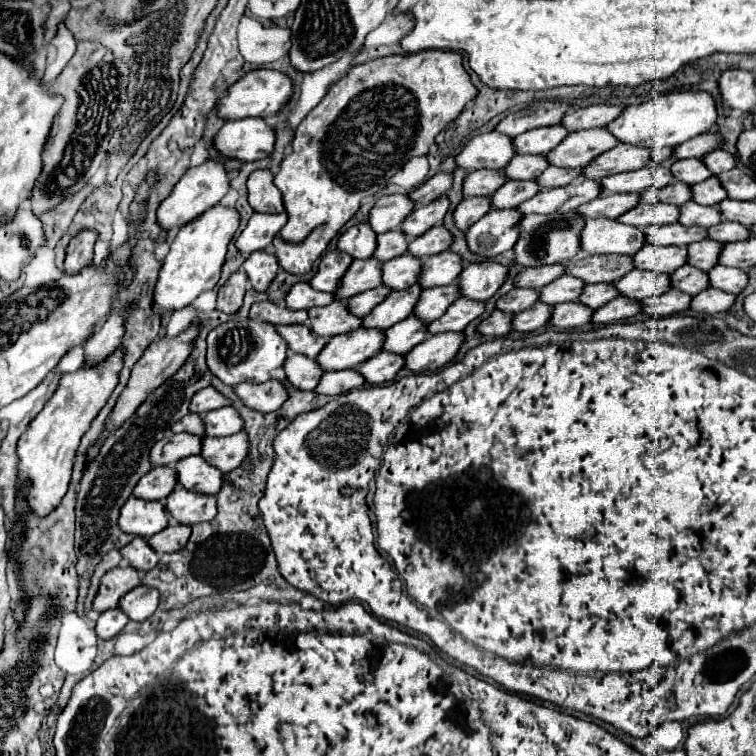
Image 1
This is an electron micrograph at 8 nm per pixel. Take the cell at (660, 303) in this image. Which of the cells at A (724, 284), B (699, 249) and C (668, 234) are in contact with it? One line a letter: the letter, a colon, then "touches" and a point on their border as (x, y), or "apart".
A: apart
B: apart
C: apart

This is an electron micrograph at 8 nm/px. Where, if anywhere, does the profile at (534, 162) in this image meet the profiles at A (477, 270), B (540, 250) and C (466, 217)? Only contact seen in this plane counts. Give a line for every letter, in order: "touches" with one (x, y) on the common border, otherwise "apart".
A: apart
B: apart
C: apart

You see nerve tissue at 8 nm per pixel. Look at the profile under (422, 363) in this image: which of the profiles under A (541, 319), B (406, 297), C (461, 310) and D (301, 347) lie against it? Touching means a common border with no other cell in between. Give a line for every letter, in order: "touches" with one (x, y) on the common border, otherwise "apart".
A: apart
B: apart
C: touches (446, 331)
D: apart

